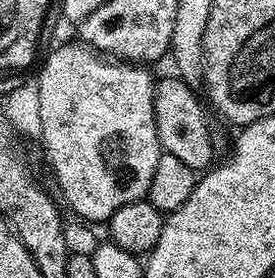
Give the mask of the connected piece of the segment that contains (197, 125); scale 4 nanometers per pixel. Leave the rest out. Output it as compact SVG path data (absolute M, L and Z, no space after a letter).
M178 77L160 78L155 84L153 93L153 113L160 148L166 154L185 161L185 165L189 165L189 169L193 169L196 173L203 173L212 166L211 158L215 155L215 147L211 144L211 129L207 125L208 112L201 99L201 104L199 104L198 97L191 91L194 91L192 84L185 83Z

